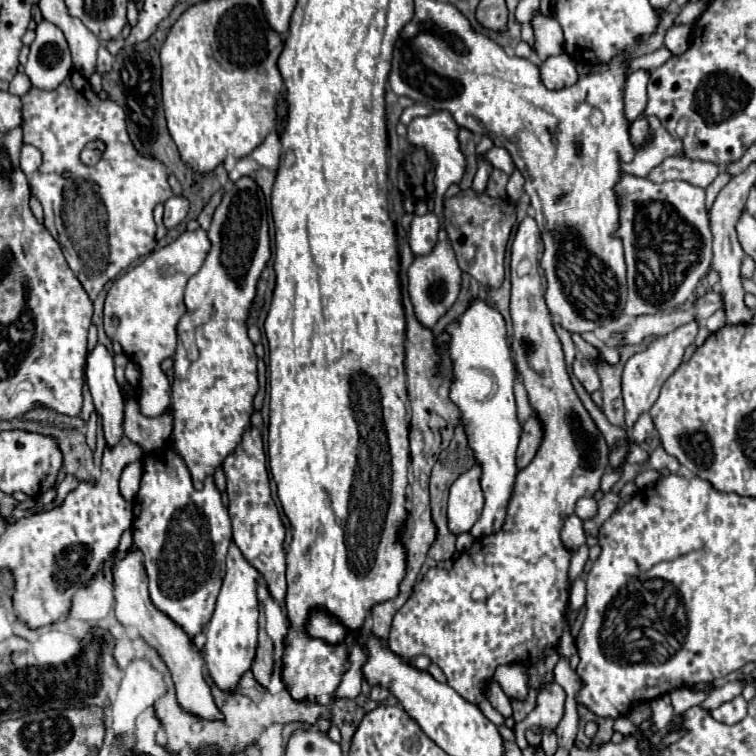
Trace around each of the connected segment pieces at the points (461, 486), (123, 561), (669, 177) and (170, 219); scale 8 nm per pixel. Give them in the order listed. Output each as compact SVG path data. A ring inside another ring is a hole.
M473 465L449 489L449 527L453 533L469 531L481 515L483 493L479 479L481 465Z
M127 549L127 553L123 557L119 557L113 565L113 587L115 587L115 615L121 623L125 625L135 625L139 635L159 651L159 655L163 657L163 661L167 663L175 689L177 689L177 701L179 705L193 713L199 715L203 719L223 719L219 707L213 701L211 689L207 685L207 681L203 679L203 667L205 661L201 661L201 651L197 651L189 639L189 635L165 613L161 613L151 597L149 597L149 589L147 589L147 571L143 567L143 557L141 551L137 549Z
M667 157L657 165L657 169L651 169L647 179L653 183L665 183L665 181L687 181L697 187L707 187L715 177L719 169L713 163L707 161L691 161L687 157Z
M173 195L171 199L165 201L165 215L163 215L163 223L167 229L173 229L177 223L181 223L185 219L189 211L189 201L183 195Z

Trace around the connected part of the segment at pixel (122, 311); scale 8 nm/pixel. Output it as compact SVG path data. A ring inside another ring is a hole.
M205 229L185 231L173 243L155 249L155 253L147 255L137 267L117 277L107 291L105 309L103 309L103 325L109 339L119 341L127 357L137 363L141 369L141 379L137 385L137 397L141 405L141 413L145 417L159 417L171 399L171 385L167 375L161 369L161 363L167 357L175 355L177 345L177 325L185 315L183 291L191 275L199 271L203 259L211 249L211 241ZM119 317L119 325L113 327L111 319Z

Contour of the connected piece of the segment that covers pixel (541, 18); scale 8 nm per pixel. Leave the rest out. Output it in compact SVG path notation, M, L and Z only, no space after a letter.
M535 13L531 25L535 31L535 51L539 55L539 61L545 61L563 51L561 25L553 17Z

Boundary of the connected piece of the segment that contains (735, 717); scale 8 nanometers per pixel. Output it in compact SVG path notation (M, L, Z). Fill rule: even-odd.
M739 695L733 701L723 703L721 707L713 709L711 715L713 715L713 719L717 719L717 721L721 721L725 725L735 725L737 721L741 721L747 715L747 701Z

